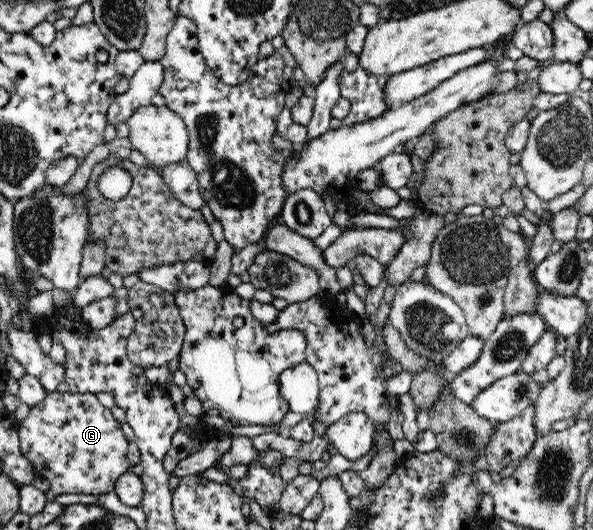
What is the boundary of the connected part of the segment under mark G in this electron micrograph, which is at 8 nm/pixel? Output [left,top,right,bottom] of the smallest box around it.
[17,392,130,496]

